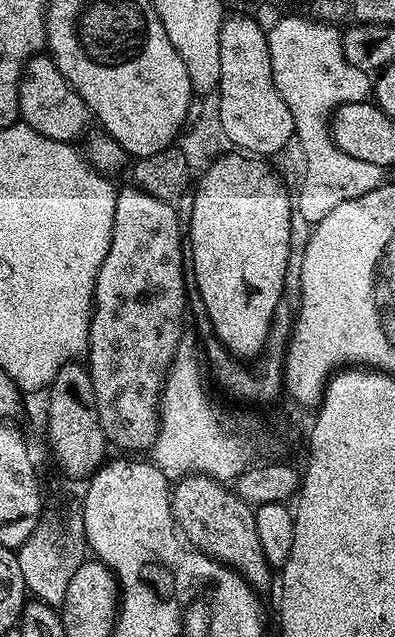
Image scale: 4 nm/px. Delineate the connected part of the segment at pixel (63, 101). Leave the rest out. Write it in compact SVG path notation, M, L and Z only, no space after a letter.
M37 55L33 57L26 66L26 75L20 78L20 121L34 131L38 131L38 135L46 135L46 139L58 139L69 143L79 142L79 137L83 138L89 132L90 114L86 103L74 91L74 87L70 87L70 83L62 75L62 71L58 71L51 56Z

